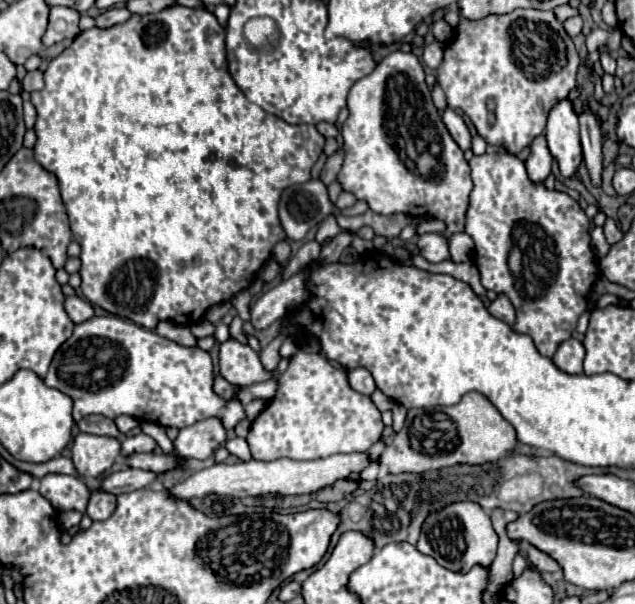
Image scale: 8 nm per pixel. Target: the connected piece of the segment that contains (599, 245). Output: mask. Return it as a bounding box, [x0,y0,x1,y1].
[591,227,609,257]

